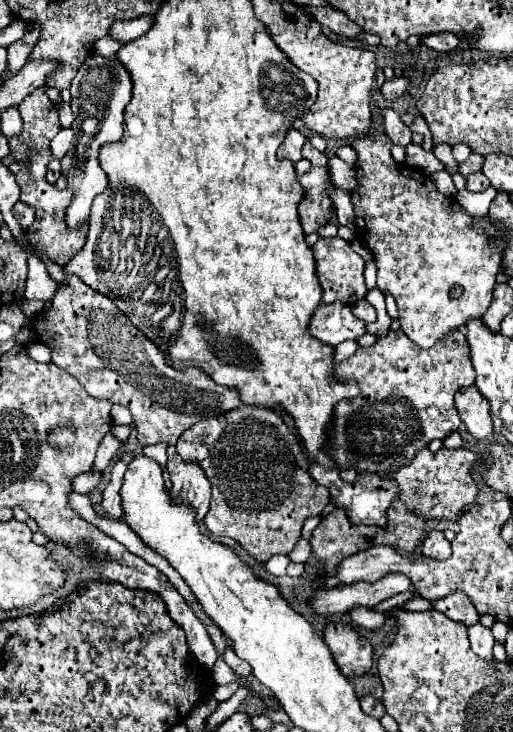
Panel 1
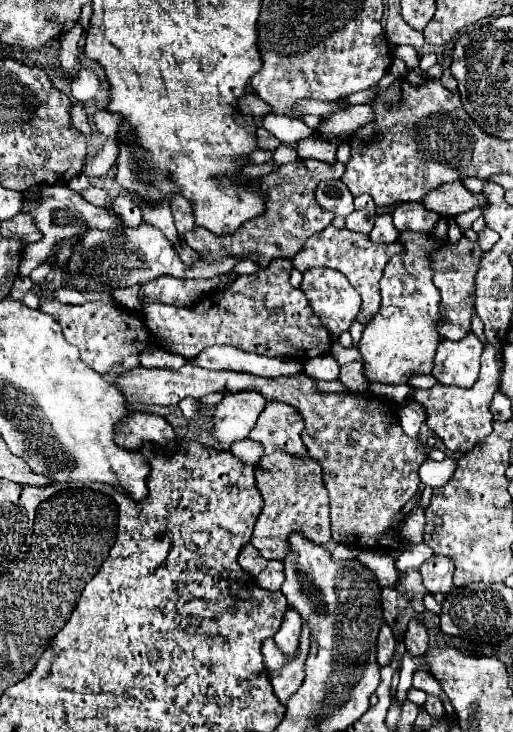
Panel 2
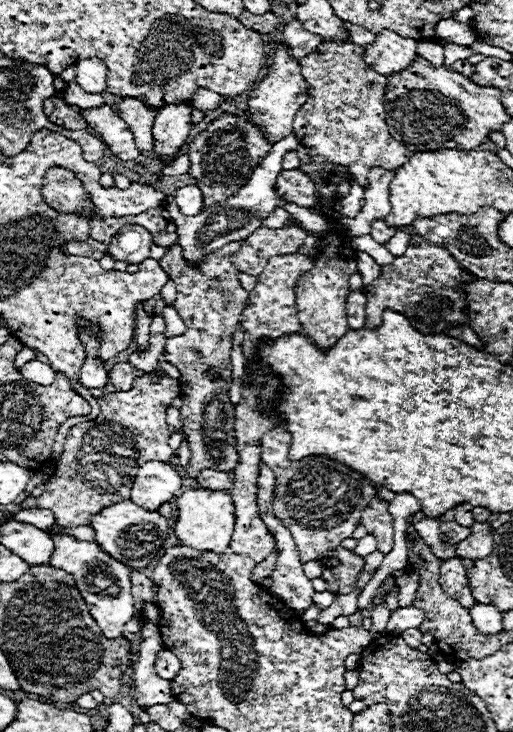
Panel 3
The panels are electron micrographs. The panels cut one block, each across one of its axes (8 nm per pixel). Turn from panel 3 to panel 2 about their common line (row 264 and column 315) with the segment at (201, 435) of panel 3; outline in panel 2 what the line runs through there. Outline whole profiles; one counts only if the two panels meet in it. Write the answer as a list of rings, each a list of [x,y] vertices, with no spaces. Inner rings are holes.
[[[296,160],[292,164],[280,166],[280,170],[270,172],[268,176],[264,176],[260,180],[254,180],[250,184],[250,188],[264,194],[266,214],[244,222],[234,234],[226,234],[226,236],[216,236],[216,234],[210,234],[208,230],[196,228],[196,224],[192,220],[192,206],[188,204],[188,200],[172,198],[170,206],[172,206],[178,236],[192,250],[196,250],[200,258],[206,258],[206,260],[220,260],[226,256],[242,256],[244,252],[254,252],[250,256],[250,260],[258,262],[260,268],[266,268],[270,264],[270,260],[274,260],[274,258],[294,258],[302,250],[304,242],[310,236],[314,236],[316,232],[322,232],[326,226],[330,226],[330,222],[334,218],[332,212],[326,212],[314,200],[316,186],[322,180],[342,178],[344,170],[346,170],[346,166],[342,162],[328,166],[318,160]]]

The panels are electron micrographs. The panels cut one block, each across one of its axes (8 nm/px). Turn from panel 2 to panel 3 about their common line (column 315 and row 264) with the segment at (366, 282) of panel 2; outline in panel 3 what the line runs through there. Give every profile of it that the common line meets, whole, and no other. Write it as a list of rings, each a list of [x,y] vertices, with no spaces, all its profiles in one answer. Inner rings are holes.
[[[296,226],[280,230],[258,228],[258,232],[244,240],[244,248],[232,258],[232,262],[236,264],[236,268],[240,268],[240,272],[258,276],[272,256],[296,252],[304,244],[306,236],[308,234]]]

